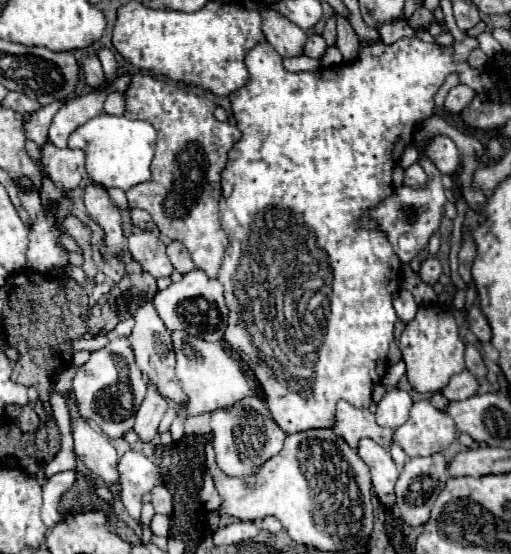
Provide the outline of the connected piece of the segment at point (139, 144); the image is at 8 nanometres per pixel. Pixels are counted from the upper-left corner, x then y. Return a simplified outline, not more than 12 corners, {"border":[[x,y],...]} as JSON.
{"border":[[108,113],[68,139],[90,181],[150,181],[156,129]]}

